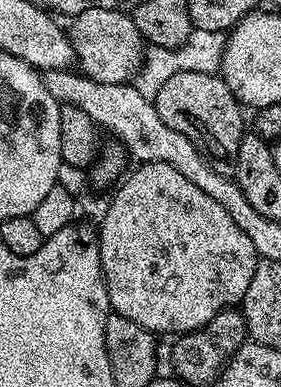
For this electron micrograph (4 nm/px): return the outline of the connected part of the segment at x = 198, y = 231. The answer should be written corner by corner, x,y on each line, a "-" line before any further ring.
147,161
137,168
113,190
114,198
109,198
100,219
102,225
97,226
100,263
110,308
155,335
191,333
204,327
208,319
216,319
220,311
241,306
260,258
256,247
252,247
252,239
236,227
232,215
228,215
216,199
204,195
196,183
188,183
176,167

